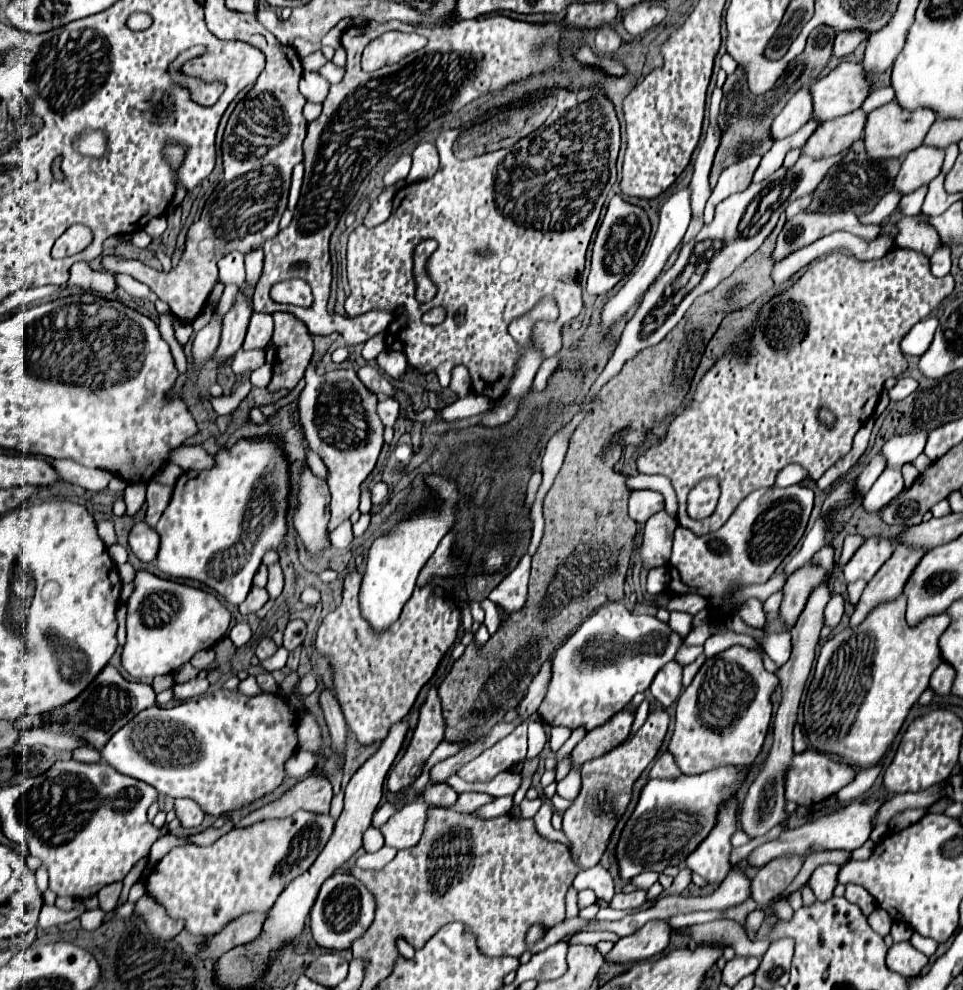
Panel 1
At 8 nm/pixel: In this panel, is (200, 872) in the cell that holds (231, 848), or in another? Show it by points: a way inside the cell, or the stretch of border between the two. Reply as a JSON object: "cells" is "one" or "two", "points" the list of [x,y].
{"cells":"one","points":[[219,864]]}

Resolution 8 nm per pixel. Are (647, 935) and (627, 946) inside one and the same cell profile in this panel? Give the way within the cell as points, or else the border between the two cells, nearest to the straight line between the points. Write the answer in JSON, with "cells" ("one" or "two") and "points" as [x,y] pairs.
{"cells":"one","points":[[637,942]]}

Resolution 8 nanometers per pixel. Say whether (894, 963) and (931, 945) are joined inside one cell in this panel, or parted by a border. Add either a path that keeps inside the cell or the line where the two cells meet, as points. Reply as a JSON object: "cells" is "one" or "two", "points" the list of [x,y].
{"cells":"two","points":[[909,940],[913,947],[915,947],[918,951],[921,951],[924,955],[926,955],[926,957],[929,958]]}

